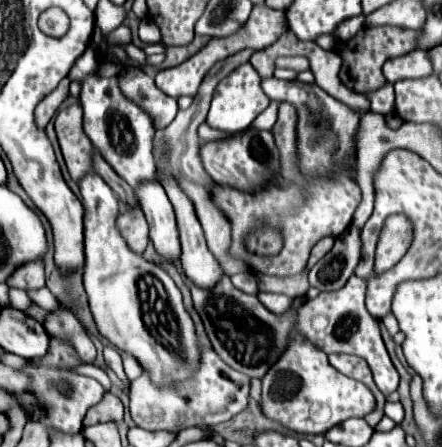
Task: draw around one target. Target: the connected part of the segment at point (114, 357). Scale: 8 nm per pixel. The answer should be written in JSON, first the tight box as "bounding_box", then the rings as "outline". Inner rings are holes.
{"bounding_box":[105,348,127,382],"outline":[[[105,348],[105,362],[123,382],[127,382],[127,376],[123,369],[121,354],[116,348]]]}

